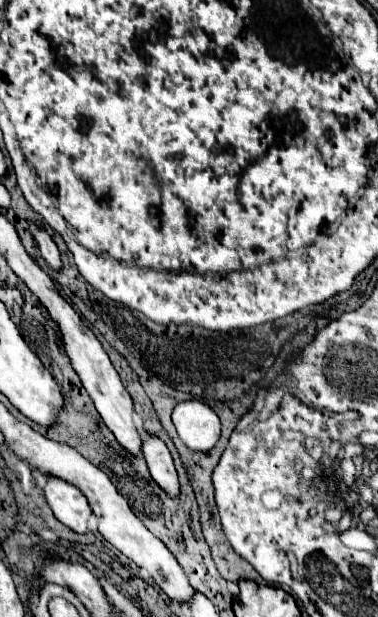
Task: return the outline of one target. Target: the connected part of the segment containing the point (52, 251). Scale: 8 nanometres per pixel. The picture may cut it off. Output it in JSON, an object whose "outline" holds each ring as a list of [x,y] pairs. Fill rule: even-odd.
{"outline":[[[35,226],[35,228],[33,228],[33,240],[35,240],[35,246],[39,248],[41,256],[45,258],[45,262],[47,262],[51,268],[59,270],[59,268],[61,268],[61,256],[59,256],[57,244],[55,244],[53,238],[49,236],[49,232],[43,230],[43,228],[39,228],[39,226]]]}

